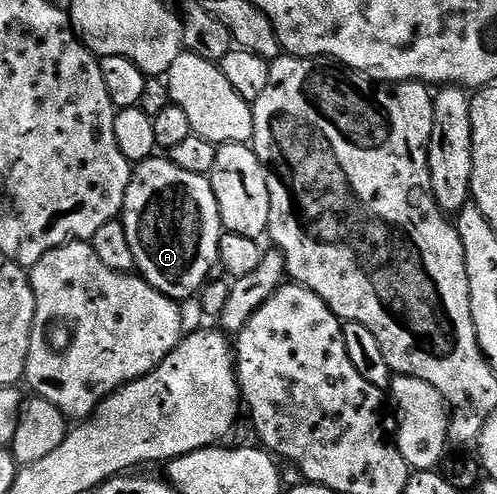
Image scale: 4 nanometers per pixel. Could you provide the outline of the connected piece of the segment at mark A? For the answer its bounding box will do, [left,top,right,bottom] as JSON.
[121,157,225,300]

